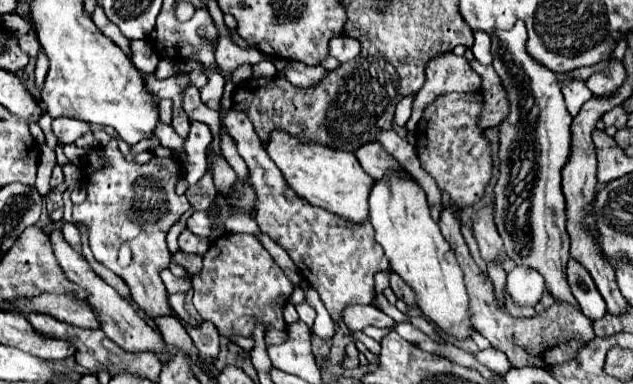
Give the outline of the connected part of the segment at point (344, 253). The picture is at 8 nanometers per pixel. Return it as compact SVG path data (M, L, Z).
M192 56L192 60L182 60L180 70L202 70L208 74L208 84L200 90L202 102L222 116L224 132L234 138L238 154L248 164L250 180L258 194L258 226L290 254L290 258L300 268L302 278L308 280L320 292L320 298L328 308L332 320L338 322L340 312L346 304L370 304L374 296L374 274L390 268L384 250L374 240L374 228L370 220L352 224L344 220L344 216L336 216L334 212L308 204L292 190L292 186L284 180L280 168L264 152L264 146L260 144L260 138L256 136L248 116L244 116L244 112L236 112L234 108L222 108L222 74L216 68L204 68L204 64L196 60L196 56Z

